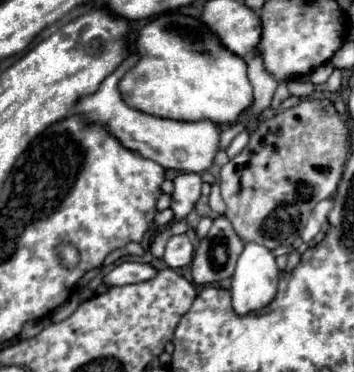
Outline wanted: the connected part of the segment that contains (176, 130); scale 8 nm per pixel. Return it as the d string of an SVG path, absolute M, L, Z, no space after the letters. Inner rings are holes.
M132 52L102 84L100 88L90 94L80 98L76 104L76 112L82 114L84 118L92 122L104 124L104 128L110 130L124 146L130 150L138 150L144 158L150 158L158 162L164 168L174 168L182 172L204 172L210 168L214 154L218 152L218 138L220 138L220 128L214 122L178 122L178 120L166 120L158 116L150 116L144 112L138 112L130 108L118 90L118 84L122 76L132 70L140 60L138 52Z

